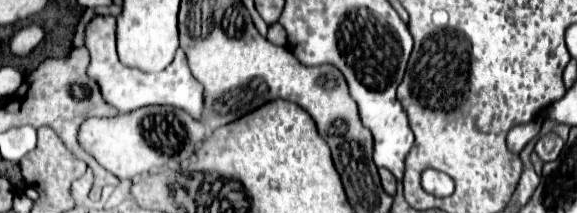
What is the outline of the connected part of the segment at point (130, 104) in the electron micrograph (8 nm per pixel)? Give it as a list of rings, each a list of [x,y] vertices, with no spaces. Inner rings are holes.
[[[98,16],[94,22],[90,22],[86,30],[86,48],[90,50],[90,66],[88,74],[100,84],[104,100],[114,106],[118,112],[128,114],[142,106],[174,106],[180,110],[186,110],[194,120],[202,122],[202,110],[204,110],[204,90],[196,78],[192,78],[186,56],[182,50],[176,52],[174,62],[158,74],[146,74],[138,68],[128,68],[118,60],[116,52],[116,18],[112,16]]]

